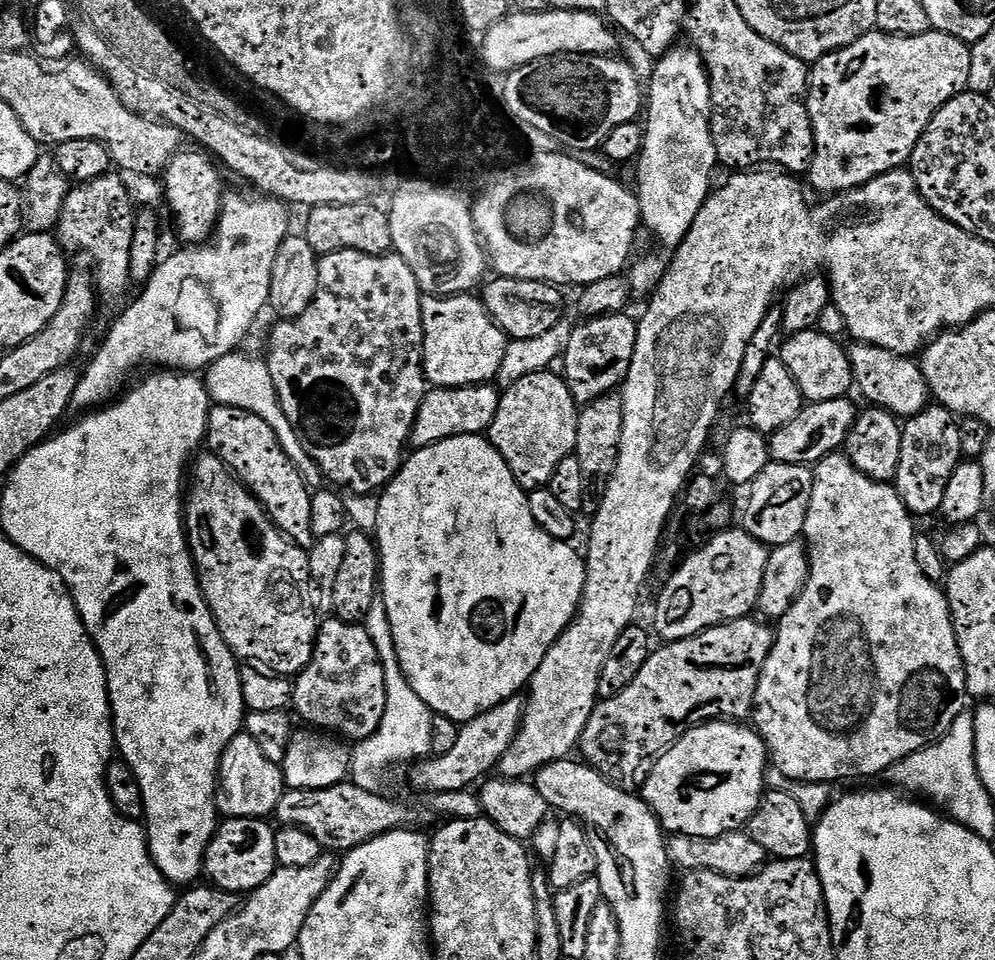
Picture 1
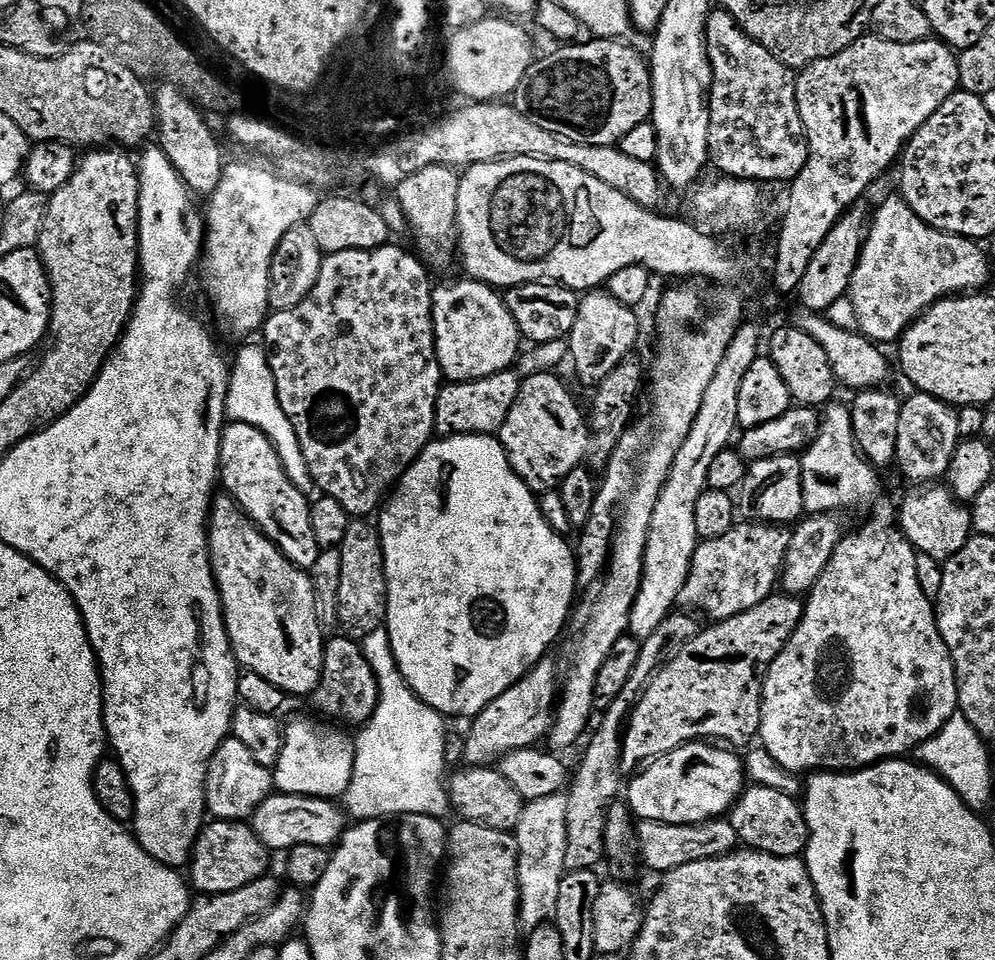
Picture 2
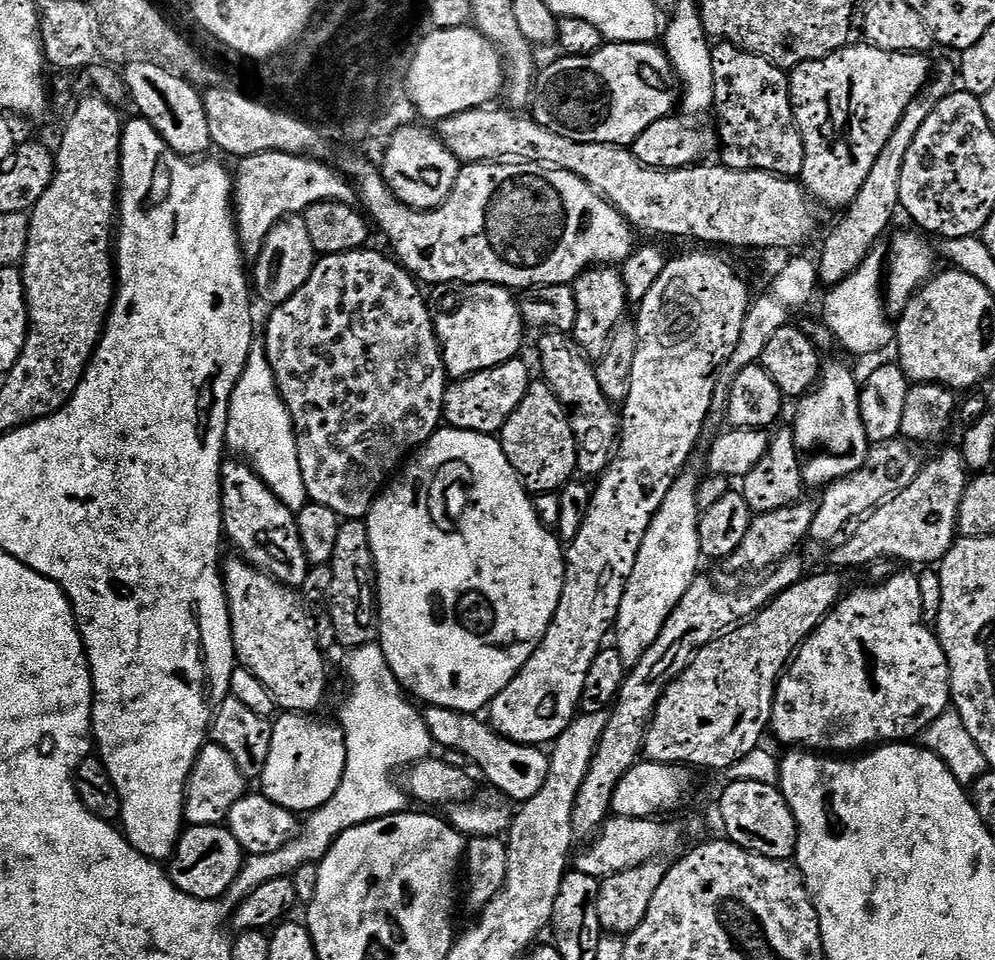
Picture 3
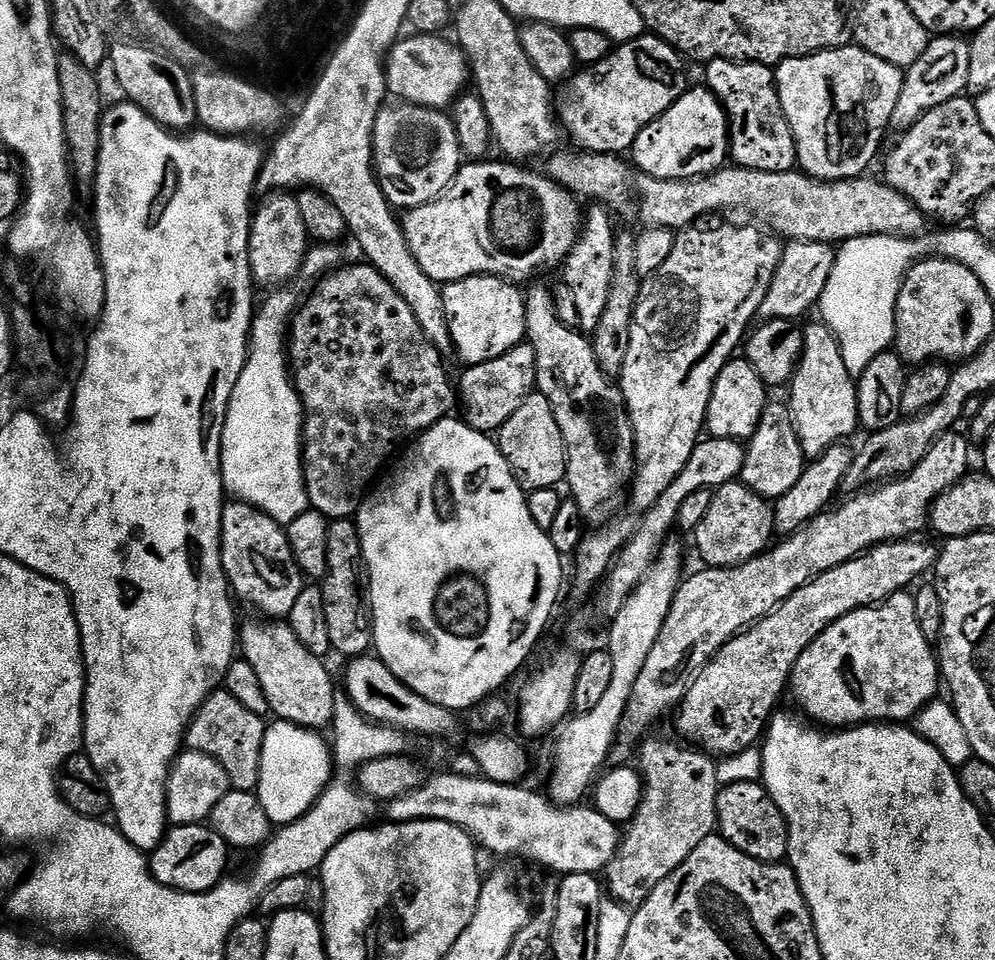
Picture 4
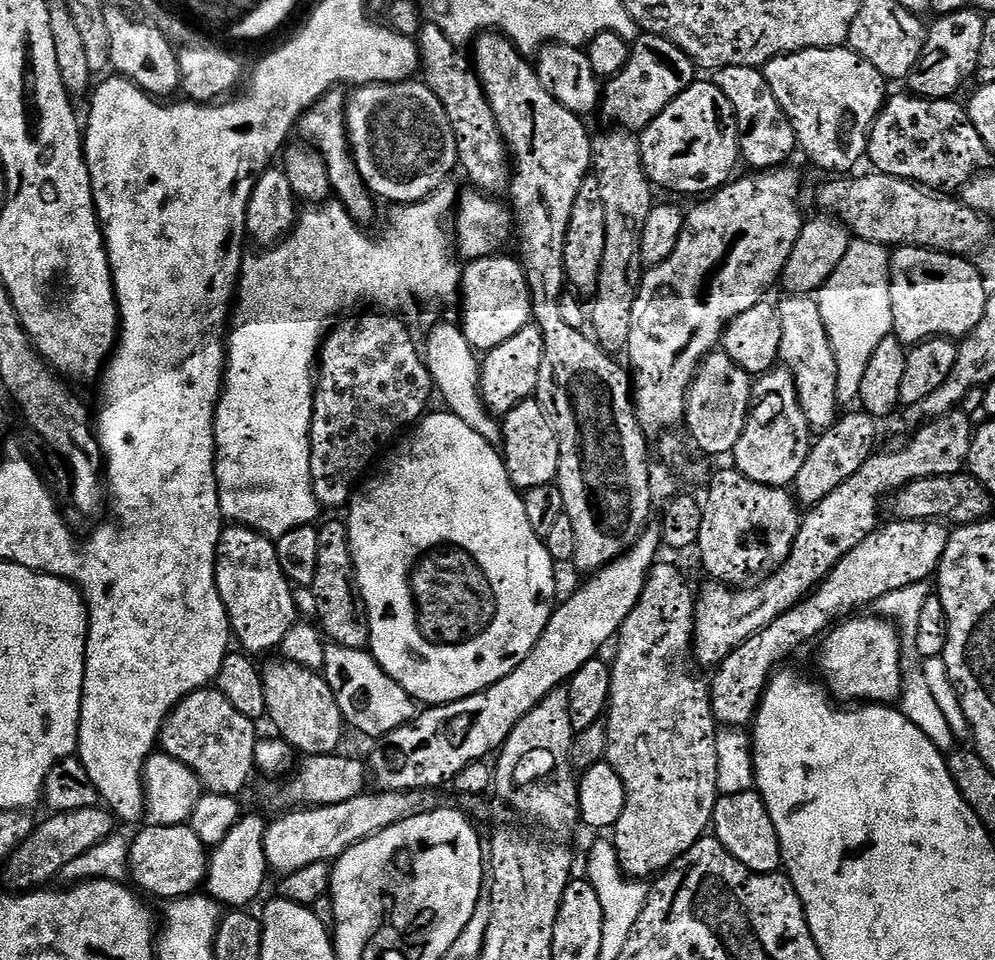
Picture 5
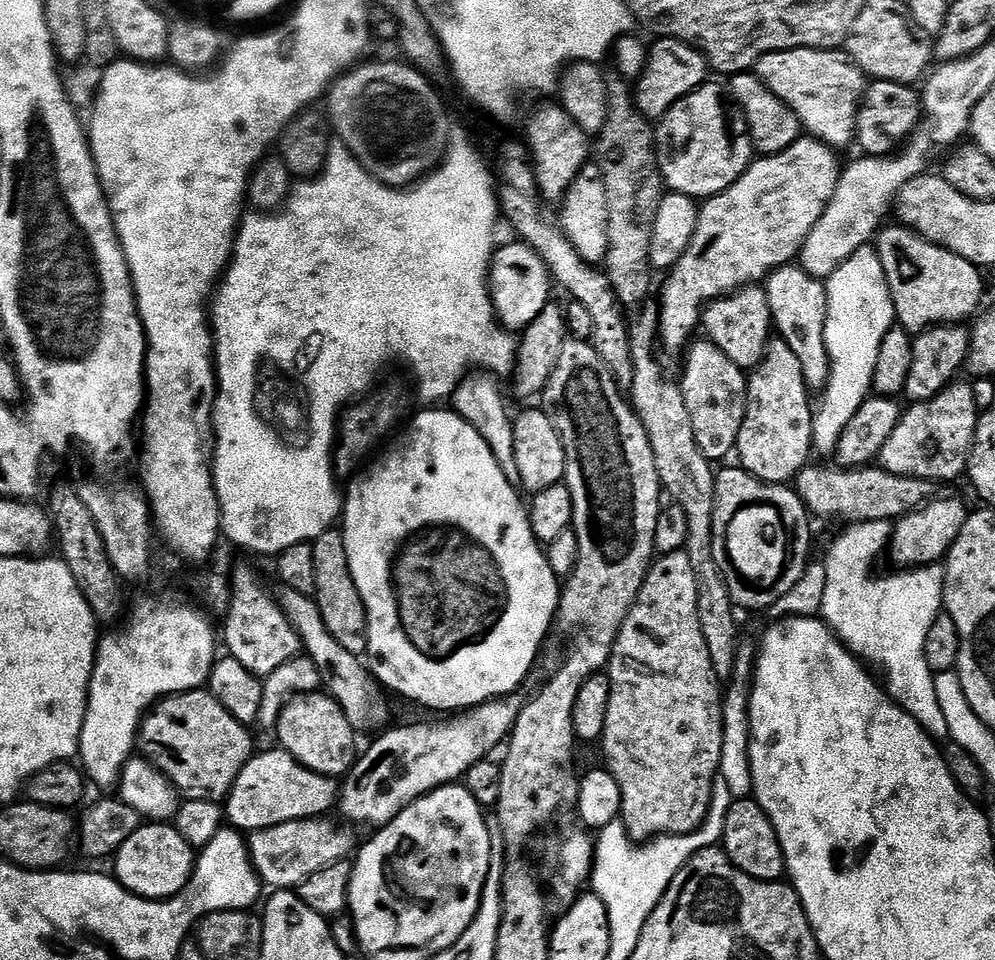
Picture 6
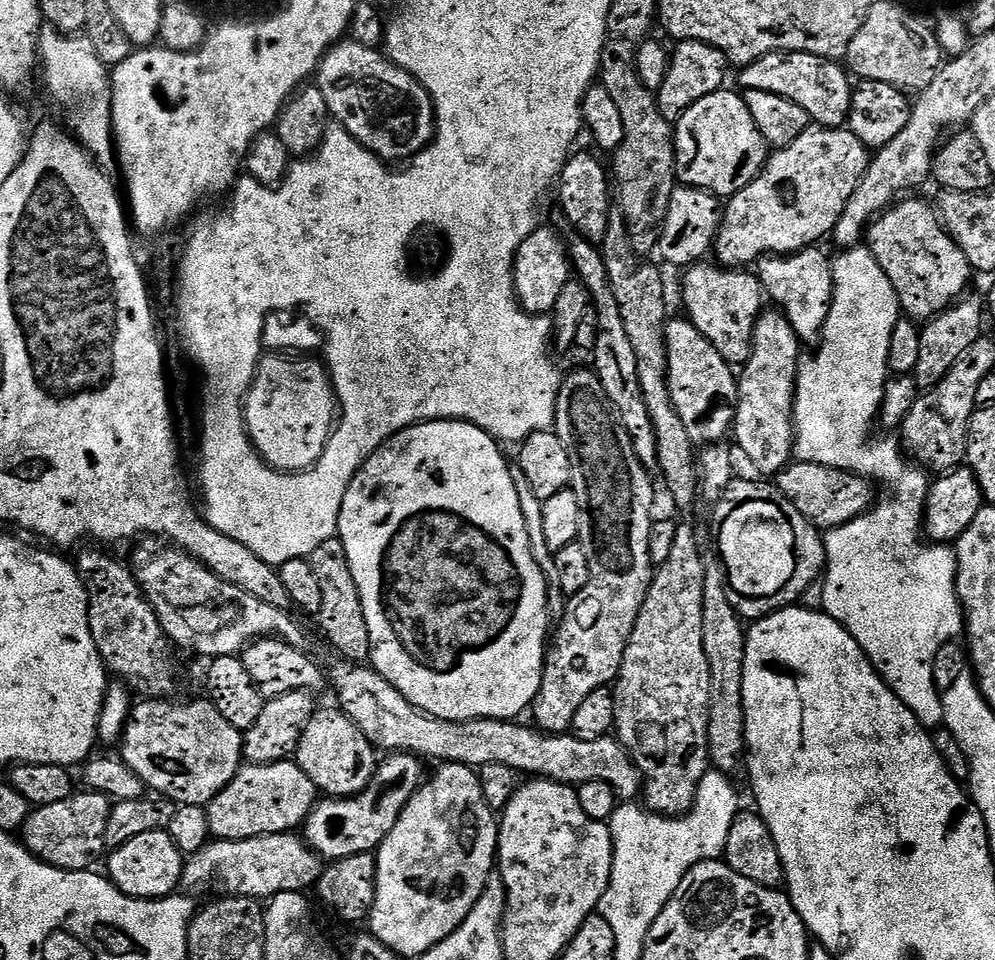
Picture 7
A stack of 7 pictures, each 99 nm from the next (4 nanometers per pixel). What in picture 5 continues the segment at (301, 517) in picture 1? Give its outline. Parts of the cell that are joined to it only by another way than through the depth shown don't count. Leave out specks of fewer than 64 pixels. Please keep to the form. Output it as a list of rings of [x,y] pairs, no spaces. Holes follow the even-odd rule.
[[[228,527],[221,531],[216,551],[216,585],[228,611],[235,643],[240,643],[237,645],[245,653],[260,658],[263,652],[277,651],[298,622],[294,585],[286,578],[269,537],[254,528]]]

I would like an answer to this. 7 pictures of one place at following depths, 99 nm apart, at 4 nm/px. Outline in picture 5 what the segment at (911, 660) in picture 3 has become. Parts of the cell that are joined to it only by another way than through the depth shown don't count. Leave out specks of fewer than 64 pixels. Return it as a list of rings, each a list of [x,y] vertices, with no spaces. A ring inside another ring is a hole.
[[[879,615],[863,616],[837,623],[823,637],[824,649],[820,652],[820,668],[824,671],[823,683],[829,693],[840,702],[899,701],[902,695],[901,629],[891,619],[881,618]]]

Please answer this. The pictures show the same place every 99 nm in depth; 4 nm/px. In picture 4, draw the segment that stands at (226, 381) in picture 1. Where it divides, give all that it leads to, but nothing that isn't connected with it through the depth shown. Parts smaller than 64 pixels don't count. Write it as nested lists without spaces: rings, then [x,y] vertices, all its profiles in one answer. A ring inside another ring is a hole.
[[[291,287],[275,289],[268,304],[259,305],[252,318],[250,351],[246,358],[244,375],[238,378],[236,393],[228,403],[226,431],[220,443],[220,473],[226,481],[226,488],[235,499],[244,504],[254,504],[270,518],[287,522],[298,518],[300,512],[309,511],[308,491],[304,489],[302,471],[302,405],[300,396],[294,390],[291,371],[286,367],[286,329],[297,311],[298,299]]]

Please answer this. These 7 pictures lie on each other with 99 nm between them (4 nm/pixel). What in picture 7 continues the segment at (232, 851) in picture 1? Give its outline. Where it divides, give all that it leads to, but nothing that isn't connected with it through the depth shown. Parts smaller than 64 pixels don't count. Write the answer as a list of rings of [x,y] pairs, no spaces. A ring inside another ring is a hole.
[[[167,830],[151,832],[133,838],[121,848],[111,849],[106,872],[112,883],[128,896],[135,896],[137,900],[163,900],[181,887],[185,859],[184,853],[178,850],[174,838],[170,838]]]

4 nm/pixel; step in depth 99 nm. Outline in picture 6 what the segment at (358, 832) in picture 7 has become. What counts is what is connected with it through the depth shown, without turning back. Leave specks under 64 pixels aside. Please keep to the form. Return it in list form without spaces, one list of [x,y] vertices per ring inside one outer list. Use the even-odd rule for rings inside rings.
[[[519,695],[501,696],[499,700],[487,700],[476,708],[469,708],[453,715],[445,724],[414,724],[406,728],[392,728],[381,731],[368,748],[368,760],[372,765],[364,772],[361,780],[356,780],[348,789],[343,789],[338,800],[338,812],[356,824],[389,824],[402,810],[406,810],[415,800],[420,800],[428,793],[442,788],[446,784],[459,781],[479,760],[489,755],[491,748],[496,748],[511,737],[512,728],[520,717],[522,700]]]

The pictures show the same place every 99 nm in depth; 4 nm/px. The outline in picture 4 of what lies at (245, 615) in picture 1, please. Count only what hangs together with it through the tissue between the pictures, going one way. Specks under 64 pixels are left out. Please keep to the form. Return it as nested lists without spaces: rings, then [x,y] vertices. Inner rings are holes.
[[[260,622],[264,624],[248,624],[239,629],[238,648],[242,659],[254,666],[258,679],[262,681],[262,690],[266,690],[268,711],[276,720],[285,720],[299,727],[324,730],[334,719],[334,698],[338,691],[337,685],[332,685],[332,676],[328,673],[325,661],[319,656],[310,654],[302,642],[298,642],[298,634],[294,634],[292,625],[287,622]]]

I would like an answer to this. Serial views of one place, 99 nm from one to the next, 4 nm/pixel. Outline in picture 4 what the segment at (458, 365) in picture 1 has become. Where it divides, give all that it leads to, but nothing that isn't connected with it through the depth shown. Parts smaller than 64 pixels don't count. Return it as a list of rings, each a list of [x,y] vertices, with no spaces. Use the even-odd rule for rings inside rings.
[[[471,276],[443,285],[446,326],[450,326],[452,347],[455,355],[460,355],[461,365],[497,360],[525,339],[525,293],[516,288],[519,287],[503,276]]]

